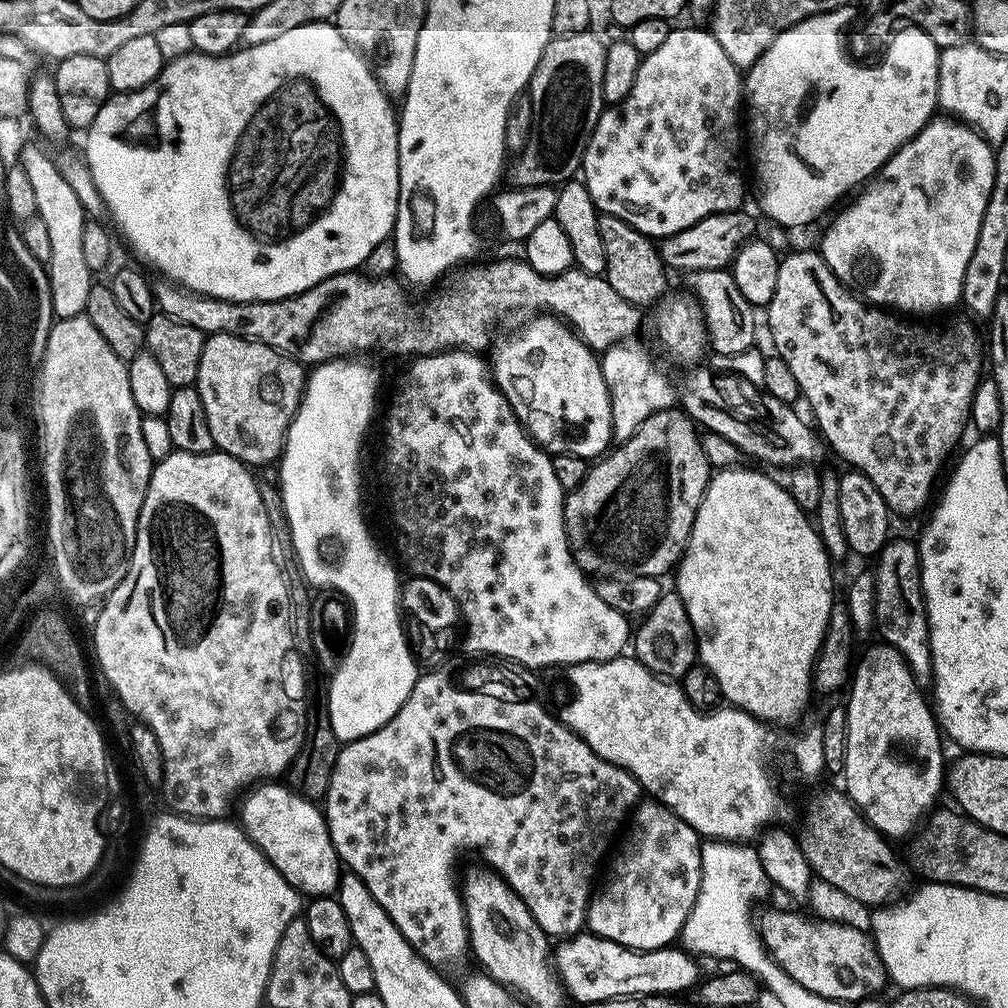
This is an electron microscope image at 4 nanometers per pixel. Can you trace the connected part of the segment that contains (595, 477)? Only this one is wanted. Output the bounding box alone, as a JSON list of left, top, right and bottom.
[564,407,710,578]

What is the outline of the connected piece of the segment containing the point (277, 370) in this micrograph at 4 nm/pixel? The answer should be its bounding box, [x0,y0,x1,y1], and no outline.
[194,334,306,466]

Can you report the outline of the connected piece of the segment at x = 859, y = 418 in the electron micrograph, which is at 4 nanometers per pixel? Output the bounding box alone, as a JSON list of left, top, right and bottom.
[766,250,986,516]

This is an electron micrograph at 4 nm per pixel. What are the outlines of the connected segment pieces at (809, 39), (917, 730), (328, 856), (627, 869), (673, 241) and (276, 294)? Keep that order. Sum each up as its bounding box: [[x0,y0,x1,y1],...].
[[742,8,941,230],[842,642,946,836],[238,782,342,898],[587,802,701,952],[658,210,756,274],[83,22,400,302]]

